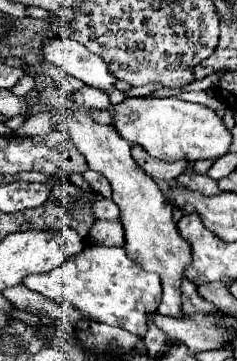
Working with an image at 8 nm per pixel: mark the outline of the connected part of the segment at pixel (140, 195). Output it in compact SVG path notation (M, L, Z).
M46 86L38 94L38 104L46 106L54 118L54 130L68 134L72 144L86 156L90 170L100 172L112 184L112 200L120 208L120 222L124 228L124 250L126 254L144 266L146 272L160 274L162 282L162 302L158 306L160 314L182 314L180 308L180 278L190 264L190 244L180 238L176 224L172 220L172 206L166 204L162 190L156 182L146 176L130 156L130 142L120 138L112 126L96 124L84 110L74 108L74 102L58 88Z

